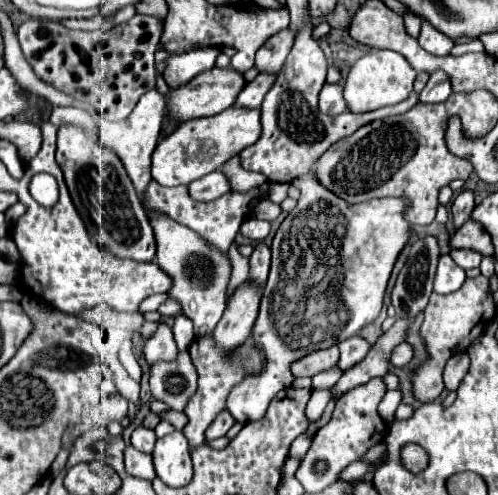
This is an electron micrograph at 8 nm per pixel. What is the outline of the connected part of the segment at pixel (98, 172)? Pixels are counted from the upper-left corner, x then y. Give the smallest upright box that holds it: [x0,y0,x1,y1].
[57,124,155,262]

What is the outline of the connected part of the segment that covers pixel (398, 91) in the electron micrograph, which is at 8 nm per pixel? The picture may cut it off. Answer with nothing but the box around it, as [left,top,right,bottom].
[345,50,417,112]

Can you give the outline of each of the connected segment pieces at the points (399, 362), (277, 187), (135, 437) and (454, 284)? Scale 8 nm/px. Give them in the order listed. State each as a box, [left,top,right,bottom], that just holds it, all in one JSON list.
[[391,342,413,366],[269,184,289,204],[131,424,157,454],[435,254,465,294]]

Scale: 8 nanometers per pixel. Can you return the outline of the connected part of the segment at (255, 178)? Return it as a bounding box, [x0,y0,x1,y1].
[221,156,267,192]

